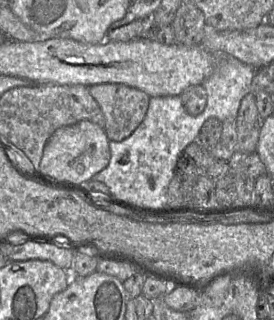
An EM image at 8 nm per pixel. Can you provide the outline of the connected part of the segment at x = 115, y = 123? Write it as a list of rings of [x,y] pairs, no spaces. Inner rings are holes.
[[[120,83],[95,84],[88,89],[103,112],[109,141],[126,139],[145,118],[150,100],[145,92]]]

